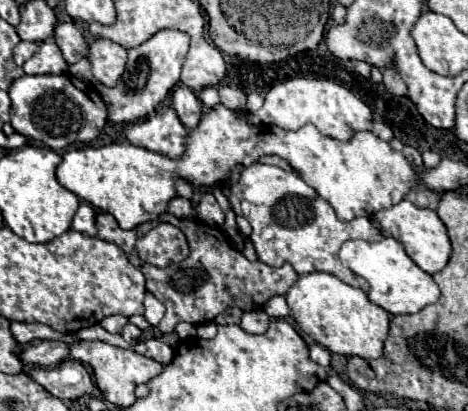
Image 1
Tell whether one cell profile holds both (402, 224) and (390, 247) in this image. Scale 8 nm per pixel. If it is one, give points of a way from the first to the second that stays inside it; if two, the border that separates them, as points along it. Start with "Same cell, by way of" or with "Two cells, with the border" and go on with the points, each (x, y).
Two cells, with the border (384, 234), (392, 235), (396, 240), (399, 240), (404, 245), (406, 254), (424, 272), (434, 276)

